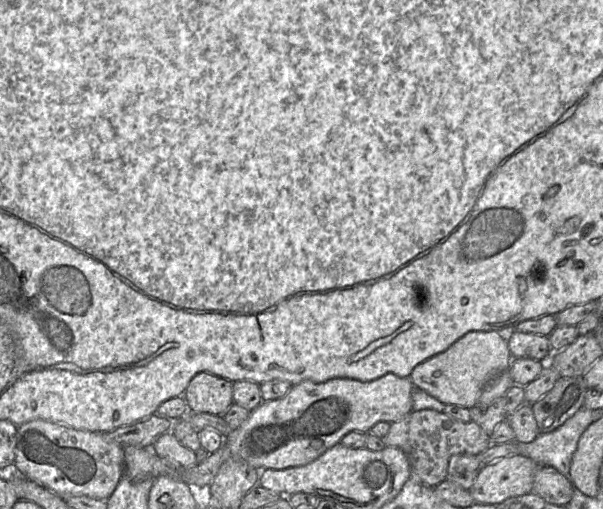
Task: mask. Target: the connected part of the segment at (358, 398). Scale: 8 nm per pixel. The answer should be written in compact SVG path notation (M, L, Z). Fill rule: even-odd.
M389 373L372 381L359 381L350 378L333 378L325 382L315 383L310 380L293 385L282 398L262 401L250 412L249 417L224 439L223 445L211 453L204 461L195 466L182 468L159 457L152 447L124 447L124 476L134 482L155 479L159 476L177 478L195 490L208 489L221 465L229 458L240 458L258 470L282 470L291 467L304 466L326 450L338 444L341 439L352 431L368 433L378 422L397 422L412 412L412 390L414 386L410 378L402 378Z

